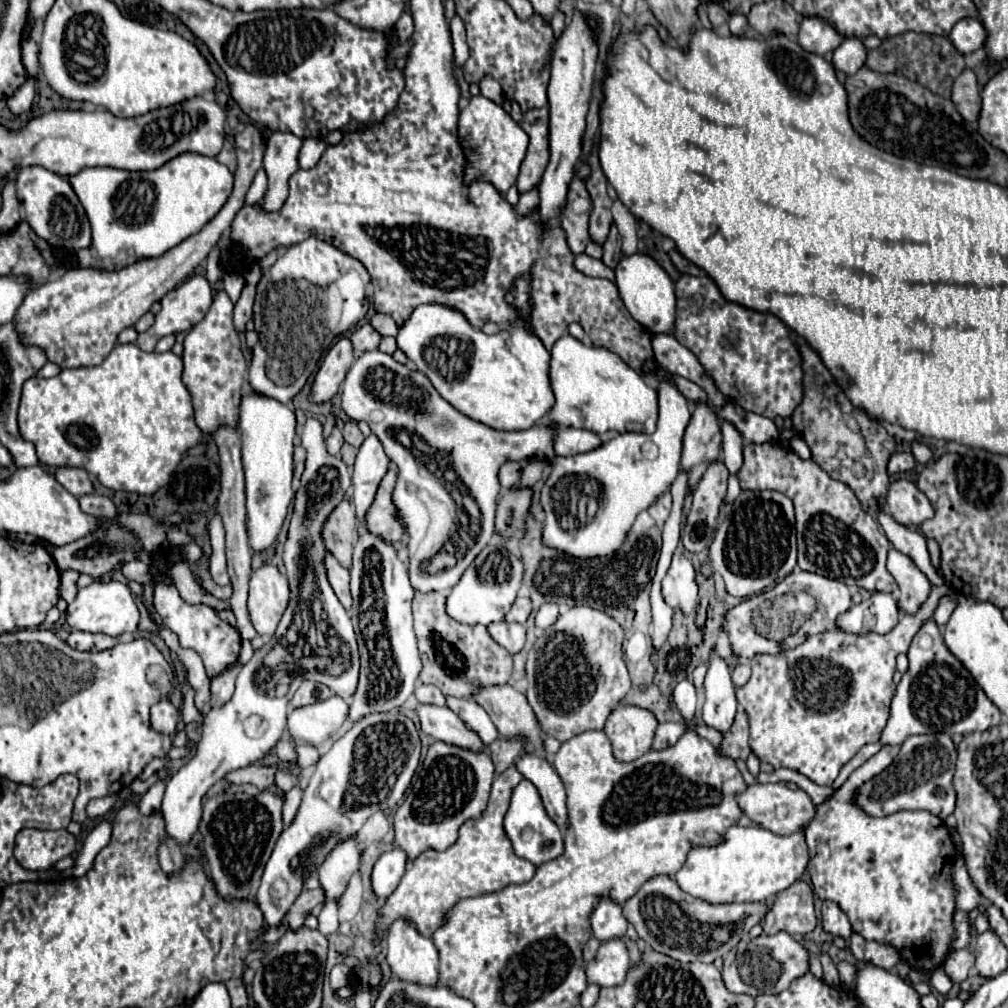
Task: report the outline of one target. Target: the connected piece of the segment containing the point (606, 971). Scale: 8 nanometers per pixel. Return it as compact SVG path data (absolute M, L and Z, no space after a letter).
M621 939L603 943L599 947L599 955L585 967L589 983L597 983L601 987L621 985L627 979L629 969L631 969L629 949Z

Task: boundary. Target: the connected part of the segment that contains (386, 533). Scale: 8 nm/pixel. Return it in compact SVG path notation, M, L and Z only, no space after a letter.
M391 463L387 475L383 477L383 481L379 485L375 501L363 519L365 529L371 535L383 539L385 543L397 543L405 535L403 525L393 517L395 507L391 503L391 491L395 487L395 479L397 479L397 467Z

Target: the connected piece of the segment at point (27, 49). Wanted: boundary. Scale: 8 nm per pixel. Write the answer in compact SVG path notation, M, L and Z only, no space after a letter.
M29 39L27 43L23 43L23 65L29 73L29 77L37 77L39 75L39 63L37 63L37 45L33 39Z

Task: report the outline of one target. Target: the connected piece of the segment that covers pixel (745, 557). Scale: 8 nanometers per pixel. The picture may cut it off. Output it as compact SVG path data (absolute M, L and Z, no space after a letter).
M743 491L733 503L733 517L723 539L715 539L701 565L703 577L721 575L733 597L749 597L781 583L797 565L797 529L789 497L777 491Z

